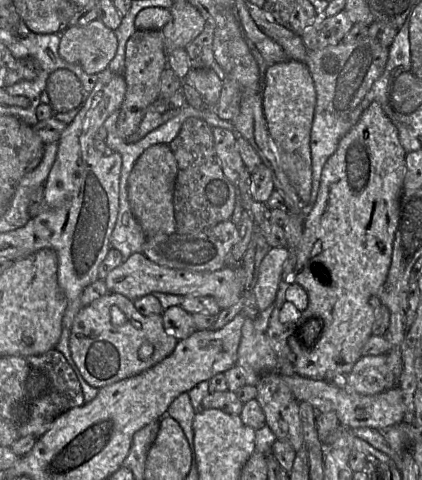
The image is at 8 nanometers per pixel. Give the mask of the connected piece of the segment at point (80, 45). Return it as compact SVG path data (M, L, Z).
M99 19L81 27L70 25L60 34L59 54L70 64L80 66L87 74L99 74L108 68L118 49L115 32L107 28Z

